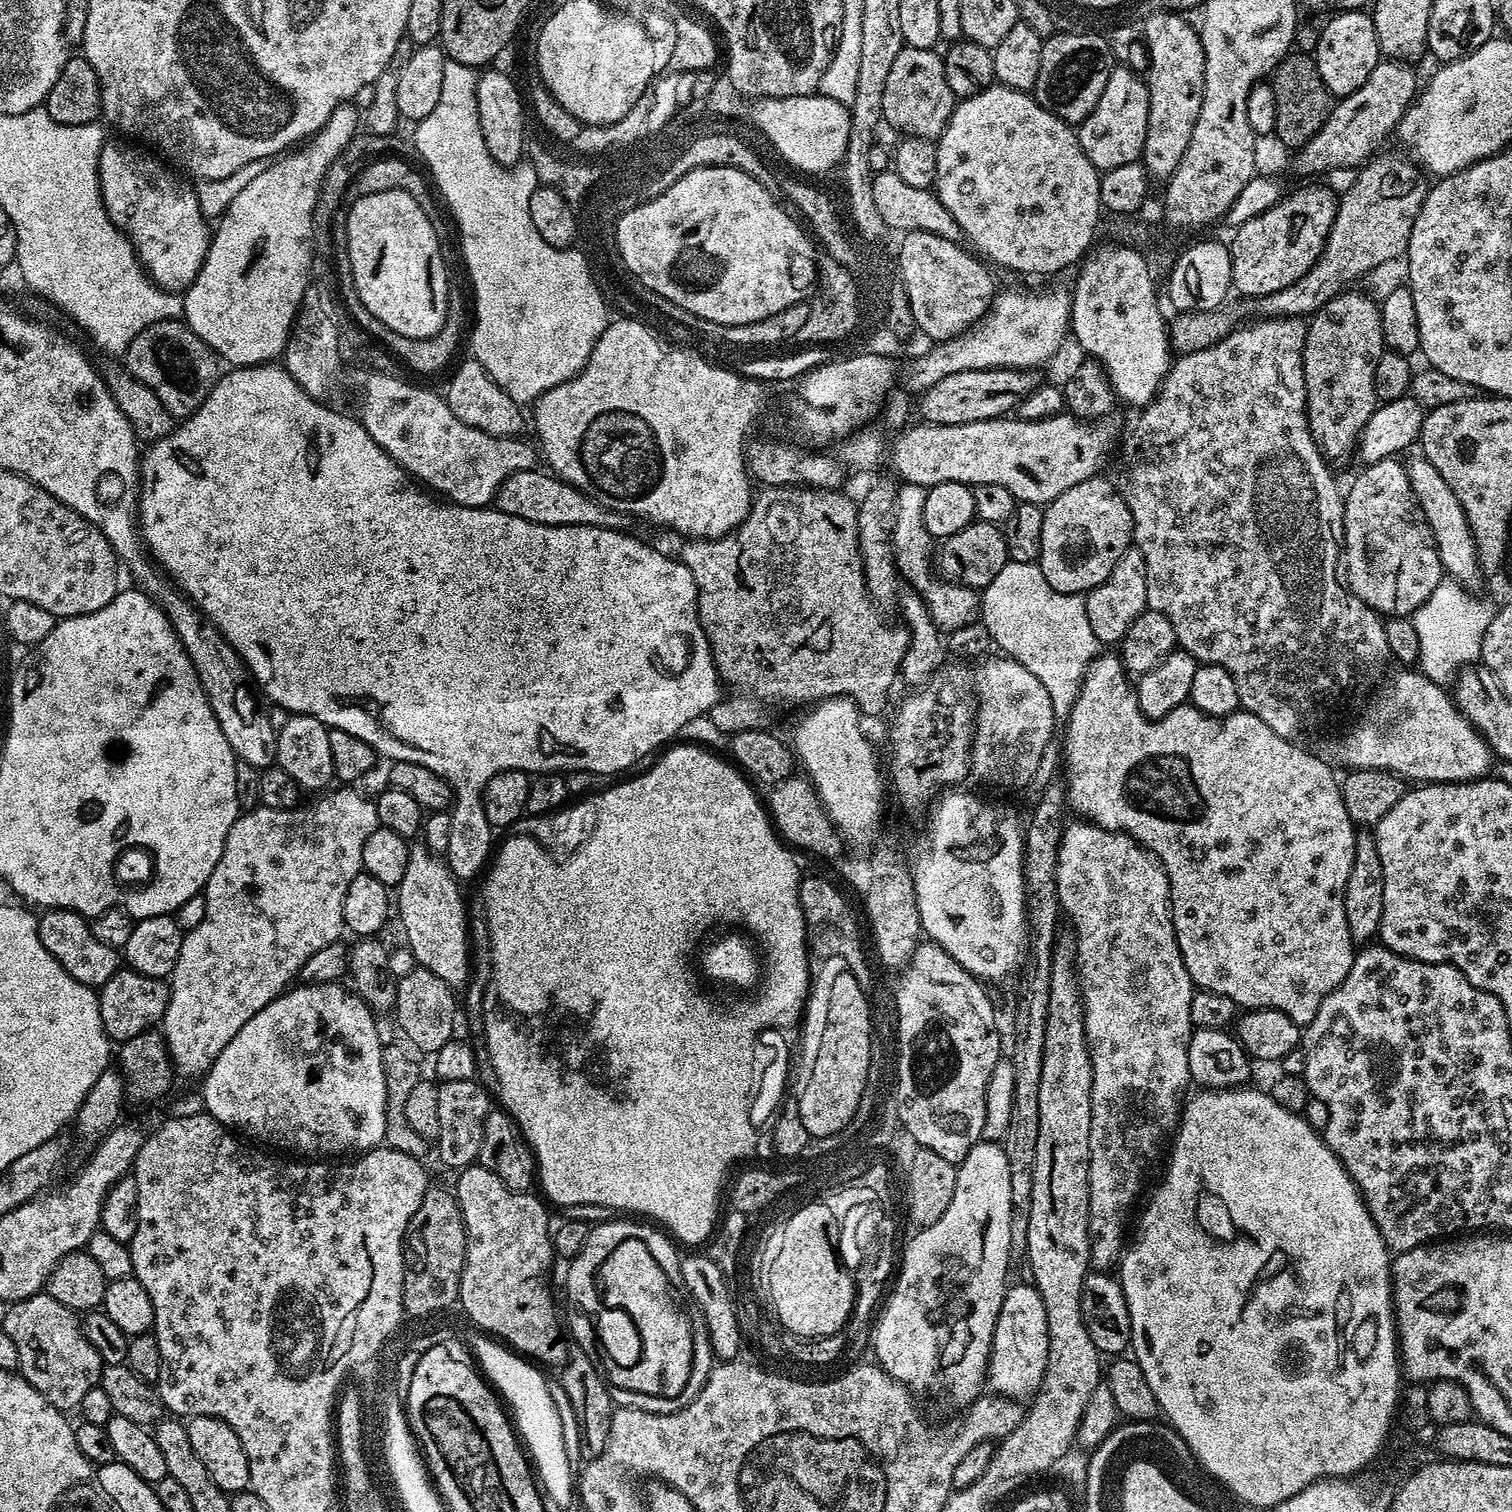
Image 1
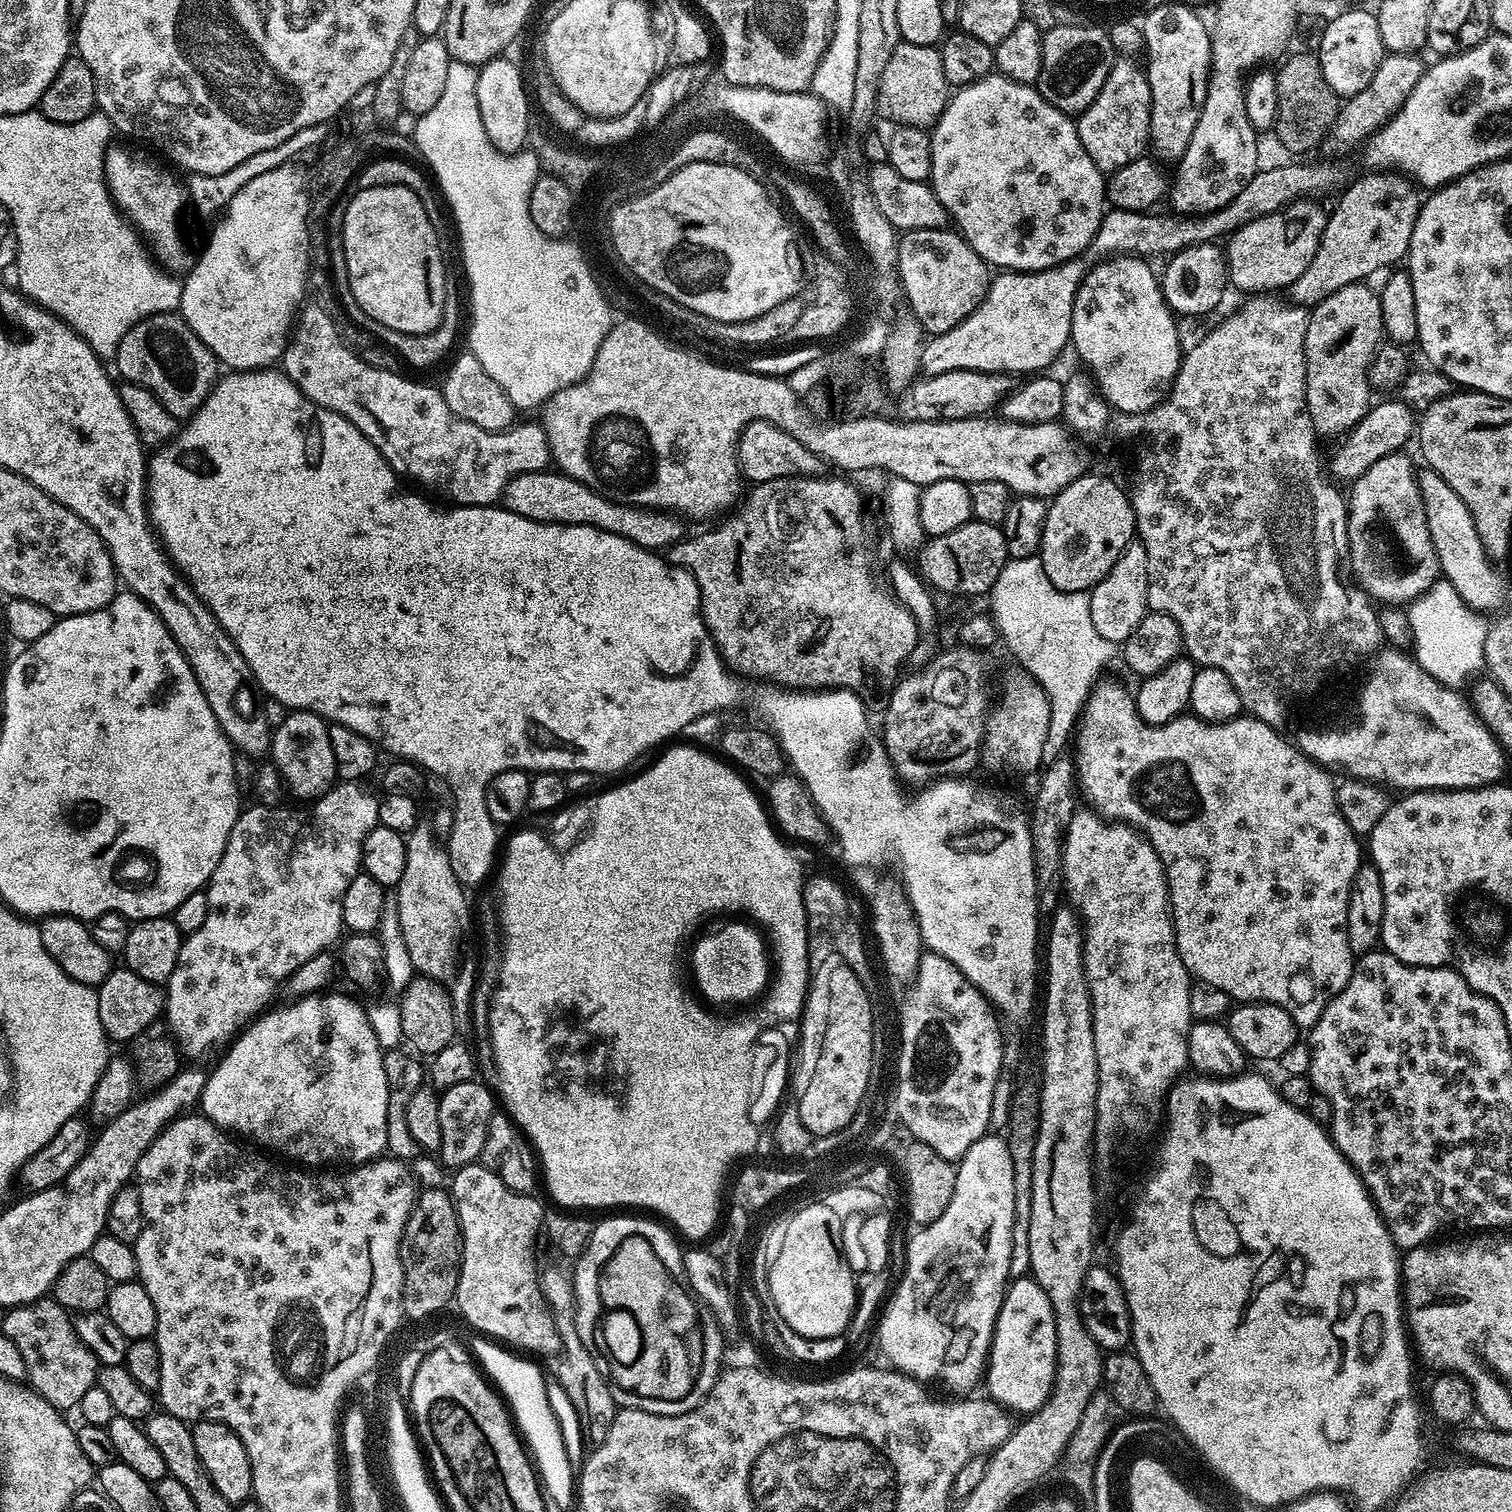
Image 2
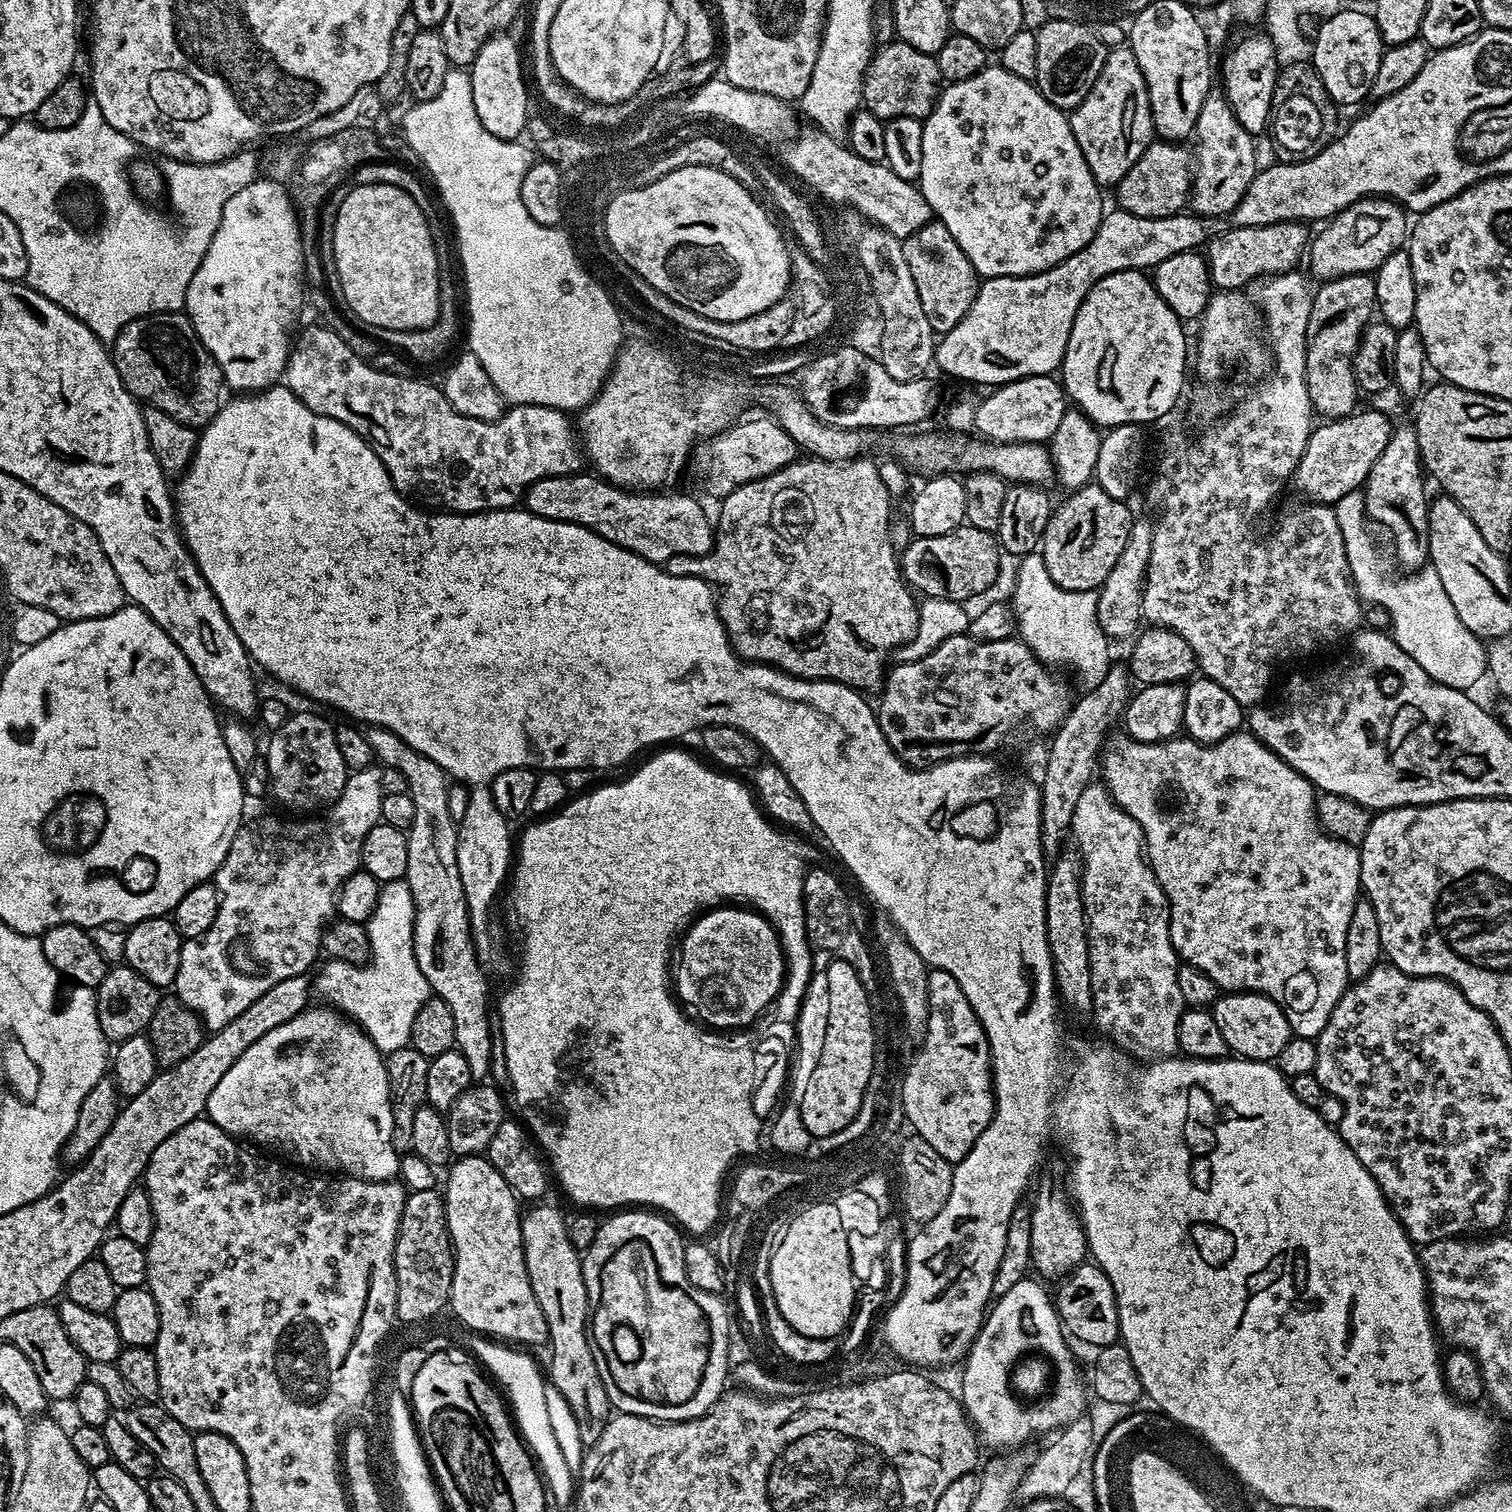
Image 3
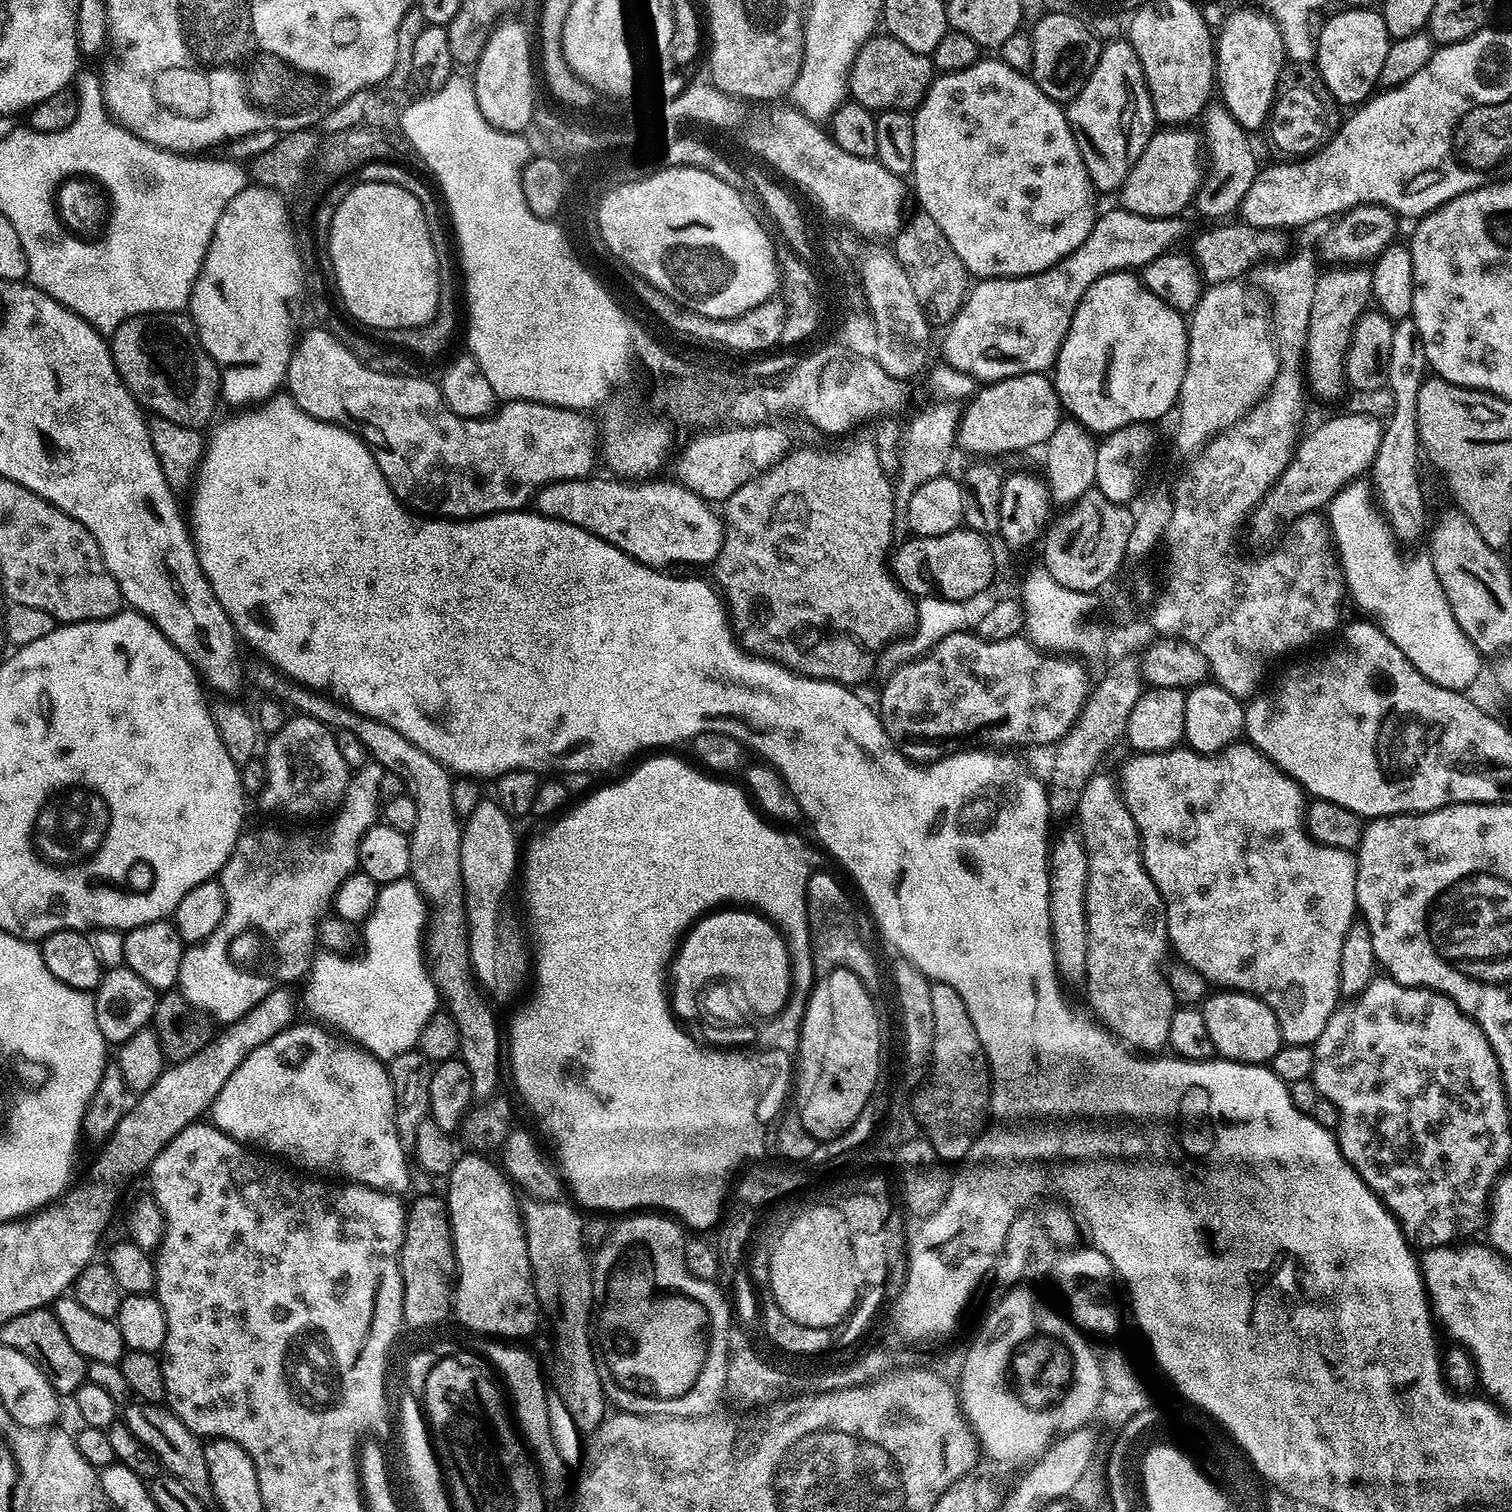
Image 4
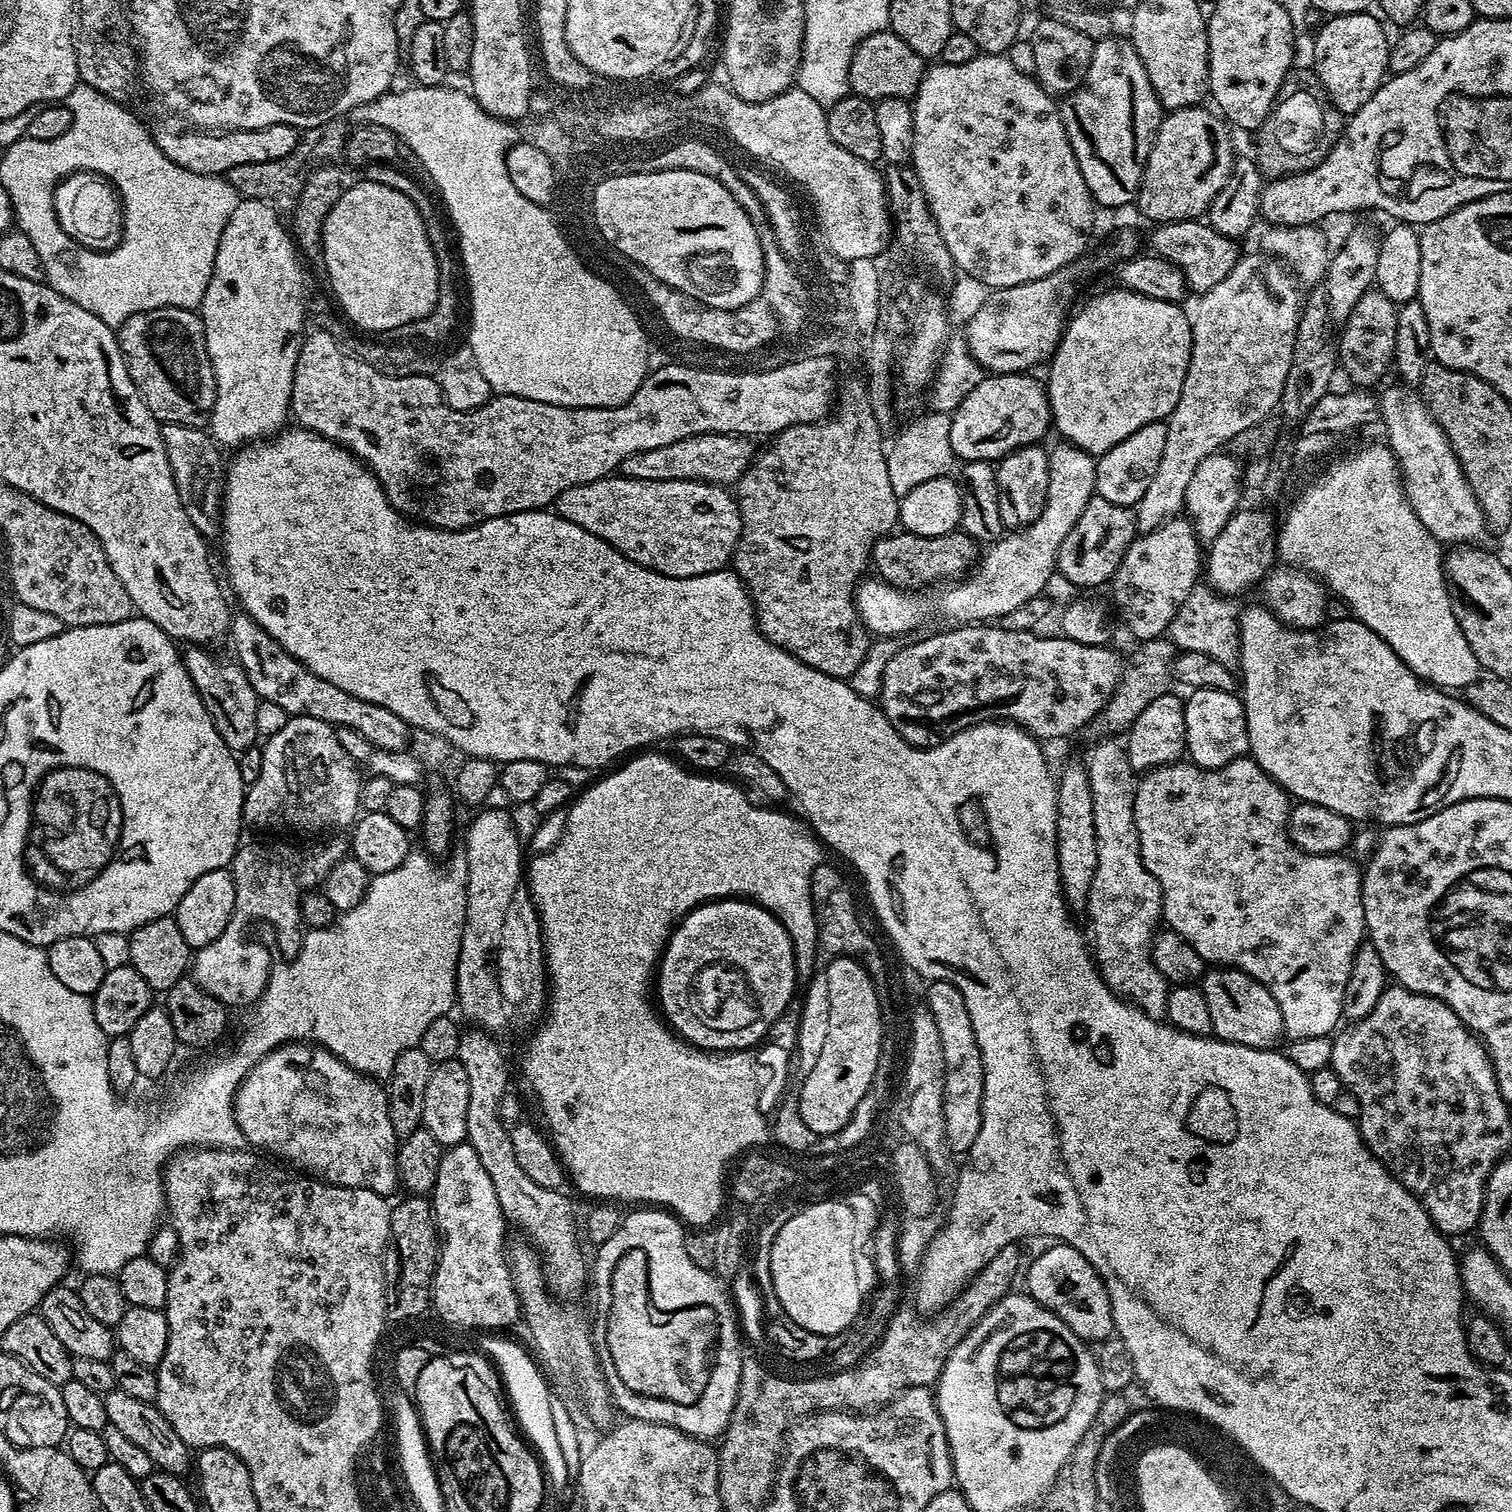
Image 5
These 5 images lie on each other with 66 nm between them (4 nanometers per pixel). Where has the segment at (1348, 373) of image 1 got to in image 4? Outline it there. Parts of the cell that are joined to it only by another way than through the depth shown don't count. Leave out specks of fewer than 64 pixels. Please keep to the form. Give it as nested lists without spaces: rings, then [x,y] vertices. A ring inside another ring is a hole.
[[[1344,266],[1321,271],[1314,286],[1314,302],[1310,306],[1306,341],[1306,378],[1310,388],[1320,396],[1336,396],[1345,387],[1344,356],[1358,318],[1372,300],[1372,274],[1364,266]]]

